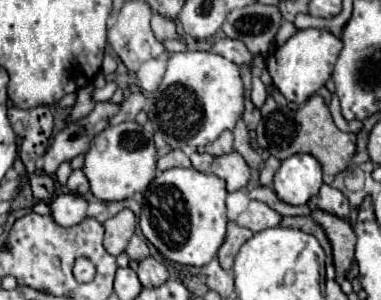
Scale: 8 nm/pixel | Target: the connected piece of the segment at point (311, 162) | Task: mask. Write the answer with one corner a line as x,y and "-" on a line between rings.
293,155
281,163
275,173
273,187
281,201
289,205
305,205
323,185
321,165
313,155

